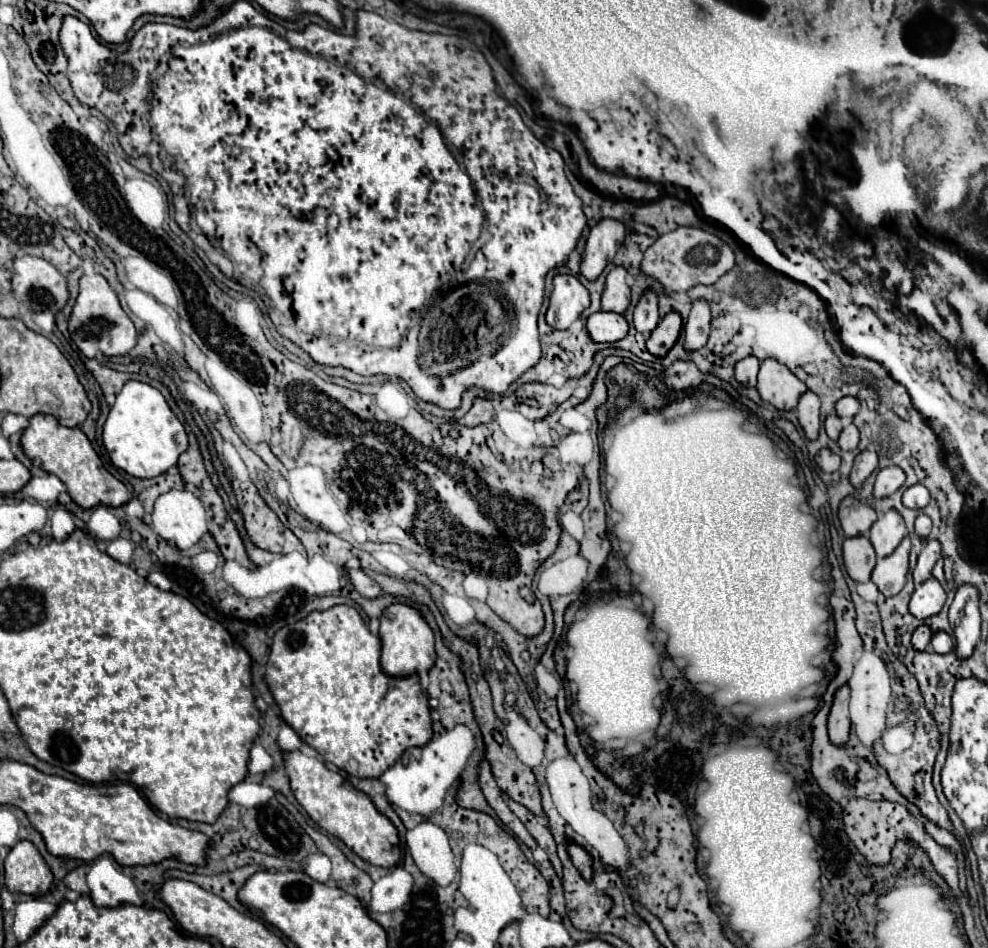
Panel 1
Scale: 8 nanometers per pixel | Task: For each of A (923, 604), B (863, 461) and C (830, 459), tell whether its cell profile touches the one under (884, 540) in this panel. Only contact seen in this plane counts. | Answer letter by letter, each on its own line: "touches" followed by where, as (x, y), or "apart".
A: apart
B: apart
C: apart

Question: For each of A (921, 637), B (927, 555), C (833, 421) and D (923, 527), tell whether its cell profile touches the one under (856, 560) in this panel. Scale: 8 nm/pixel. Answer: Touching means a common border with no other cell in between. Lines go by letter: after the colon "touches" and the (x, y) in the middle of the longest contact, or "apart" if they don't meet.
A: apart
B: apart
C: apart
D: apart

